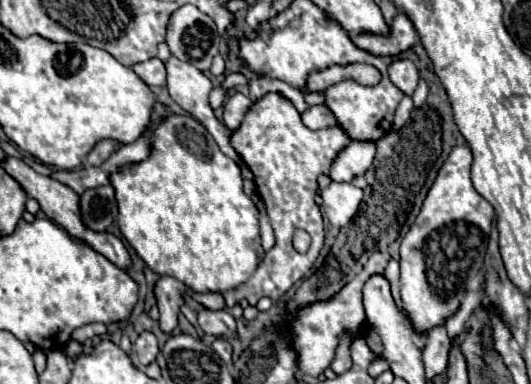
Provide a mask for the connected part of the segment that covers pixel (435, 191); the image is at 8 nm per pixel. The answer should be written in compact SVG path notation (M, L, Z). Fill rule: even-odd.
M470 147L452 149L424 199L420 215L400 245L400 295L410 323L420 335L458 311L468 283L484 265L494 207L474 189L470 181L470 163Z

